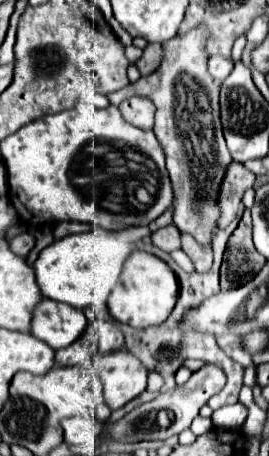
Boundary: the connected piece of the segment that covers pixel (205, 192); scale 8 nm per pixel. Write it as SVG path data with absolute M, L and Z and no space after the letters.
M205 26L187 32L185 36L175 36L163 42L163 60L157 72L139 78L135 84L129 84L123 90L111 92L107 98L111 104L119 106L129 96L145 96L155 104L155 136L161 140L161 146L167 156L167 170L175 190L173 202L173 224L181 230L191 234L201 244L211 244L213 232L217 230L217 188L225 176L225 168L231 164L231 154L225 146L225 138L221 132L219 120L219 86L221 82L211 78L207 72L207 56L203 52L205 46Z

